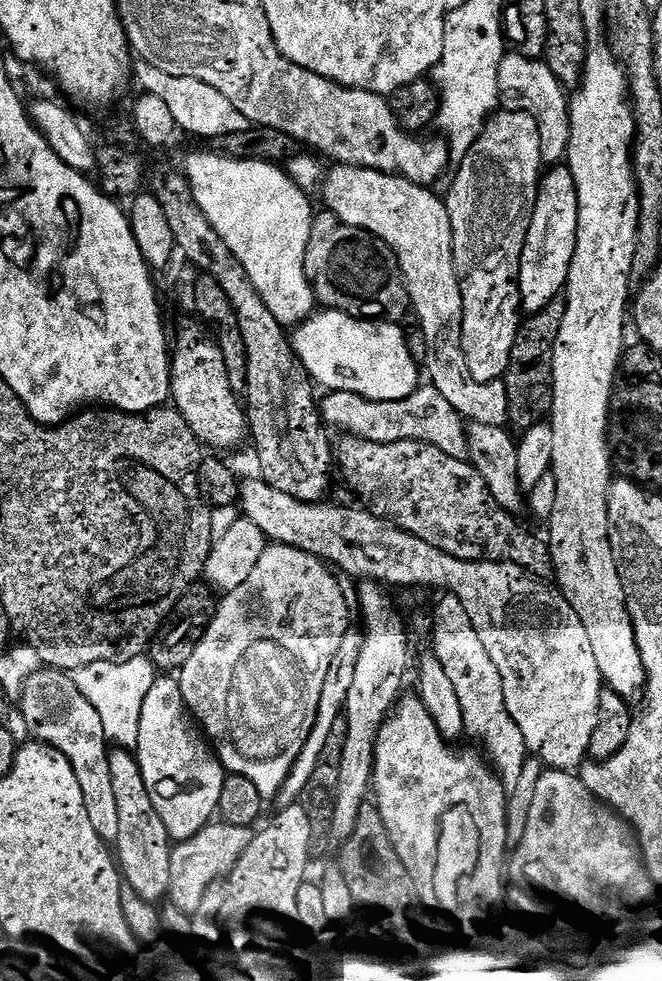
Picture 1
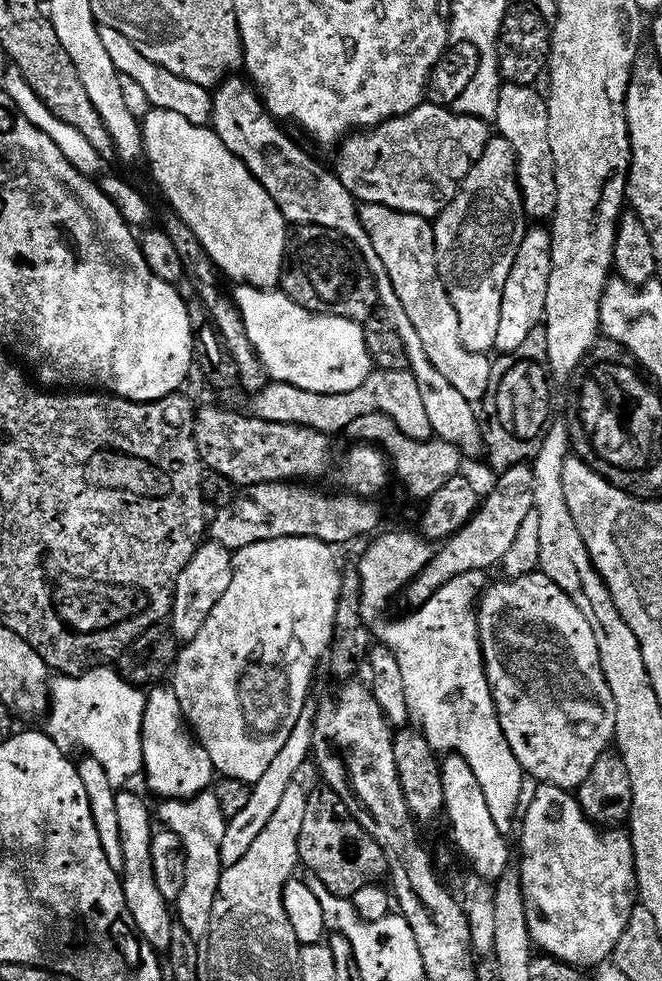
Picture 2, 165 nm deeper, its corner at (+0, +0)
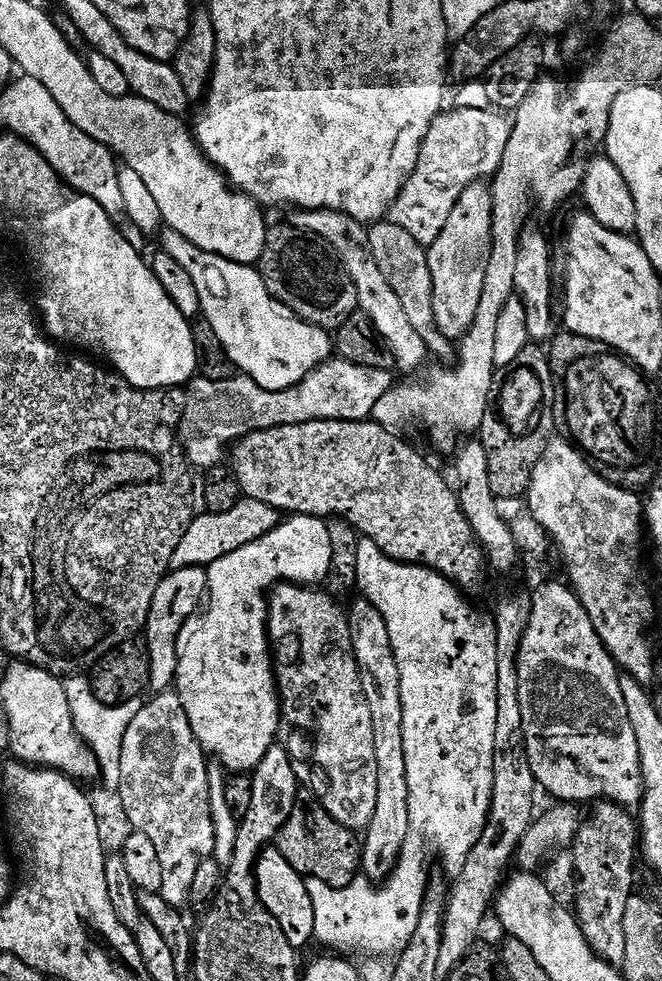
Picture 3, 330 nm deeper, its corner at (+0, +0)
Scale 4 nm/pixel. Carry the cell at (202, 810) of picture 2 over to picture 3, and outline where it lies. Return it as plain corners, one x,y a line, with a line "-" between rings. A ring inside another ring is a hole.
175,691
162,692
151,698
153,700
149,704
141,703
134,722
130,722
126,730
126,738
122,738
122,778
118,795
120,804
132,823
131,827
146,834
146,838
150,838
150,842
154,842
154,847
158,850
158,862
162,862
162,886
159,890
161,898
170,905
183,906
182,904
189,903
198,866
214,856
214,818
210,810
208,789
210,760
204,747
198,742
190,726
190,718
186,718
186,710

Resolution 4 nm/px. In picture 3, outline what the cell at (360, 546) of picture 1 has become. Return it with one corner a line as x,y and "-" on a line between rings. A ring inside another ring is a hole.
549,582
532,592
532,609
530,610
530,622
526,626
526,634
522,638
522,644
516,655
518,666
518,706
522,708
522,730
524,731
524,745
530,762
530,770
534,774
537,785
544,788
550,795
556,796
560,802
589,802
611,801
621,807
632,810
639,805
644,786
640,759
638,758
638,738
634,738
634,726
630,726
630,714
626,714
626,702
622,698
622,686
620,678
621,669
608,648
600,640
600,633
593,617
584,609
584,604
576,597
575,592
567,583

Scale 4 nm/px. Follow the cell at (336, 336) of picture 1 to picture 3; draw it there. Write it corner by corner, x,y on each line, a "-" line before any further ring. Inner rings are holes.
165,227
158,239
161,253
183,267
196,286
201,315
223,345
228,360
263,389
289,389
331,359
334,342
329,331
297,318
291,307
274,299
257,267
210,254
173,228

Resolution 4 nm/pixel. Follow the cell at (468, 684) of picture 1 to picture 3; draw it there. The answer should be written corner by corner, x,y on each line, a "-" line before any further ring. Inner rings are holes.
361,539
358,546
358,578
356,579
359,591
363,599
366,599
382,614
386,622
386,630
390,630
390,646
394,650
394,658
398,664
398,682
400,683
400,694
402,696
402,750
406,756
406,786
408,787
408,806
410,812
410,828
406,834
406,842
400,851
400,857
396,863
396,868
388,875
387,880
377,886
367,878
358,878
350,886
345,888
334,888
326,894
324,883
321,880
309,879
308,890
310,899
314,904
314,936
315,943
325,944
325,949
335,950
340,954
352,954
348,952
361,952
364,956
389,956
395,957
401,953
411,938
414,937
414,930
418,929
419,914
422,913
424,895
430,879
428,867
432,864
432,859
437,856
440,864
445,868
443,871
449,877
456,875
466,866
466,858
470,858
470,850
478,842
482,830
488,821
490,814
490,802
492,801
492,791
494,790
494,730
498,723
498,650
496,649
496,621
491,615
483,616
480,612
475,612
467,604
465,593
461,592
455,584
451,584
437,572
430,571
429,568
421,568
419,564
402,564
385,556
374,542

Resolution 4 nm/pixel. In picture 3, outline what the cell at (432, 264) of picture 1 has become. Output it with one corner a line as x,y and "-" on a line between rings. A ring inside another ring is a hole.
377,222
367,229
368,248
378,262
383,277
389,282
390,287
406,310
410,323
414,330
425,340
425,346
434,357
444,356
448,351
453,351
453,341
442,335
436,329
434,318
434,300
432,298
432,283
430,282
430,266
428,265
428,254
425,245
418,243
402,226
391,222

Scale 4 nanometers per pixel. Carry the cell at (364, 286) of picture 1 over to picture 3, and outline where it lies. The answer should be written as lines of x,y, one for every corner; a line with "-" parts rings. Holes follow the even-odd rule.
284,222
269,227
258,269
270,294
292,308
297,318
327,330
342,327
359,309
358,291
329,244

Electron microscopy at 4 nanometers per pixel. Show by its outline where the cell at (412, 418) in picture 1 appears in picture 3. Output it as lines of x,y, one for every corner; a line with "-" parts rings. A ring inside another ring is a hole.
339,358
320,364
297,385
271,392
252,379
237,374
231,380
196,378
187,385
182,411
178,416
178,444
193,469
217,467
237,440
258,430
315,420
367,420
374,402
394,383
392,372
354,366

